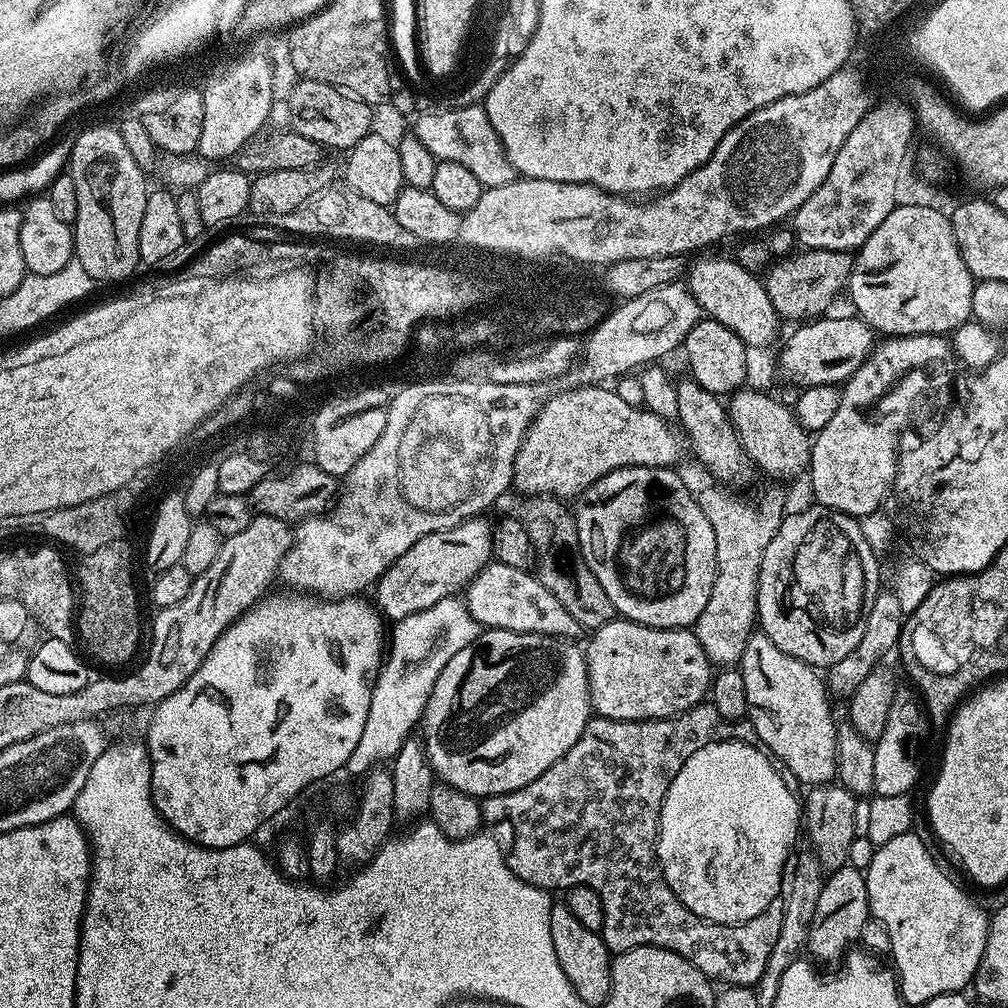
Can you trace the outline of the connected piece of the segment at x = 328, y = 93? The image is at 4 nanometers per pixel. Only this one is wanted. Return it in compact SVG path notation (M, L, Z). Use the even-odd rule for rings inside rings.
M306 80L295 81L297 84L288 92L288 120L291 131L302 134L302 138L310 138L310 142L318 142L321 149L353 148L362 138L372 131L373 105L365 100L357 100L347 92L330 86L326 82Z

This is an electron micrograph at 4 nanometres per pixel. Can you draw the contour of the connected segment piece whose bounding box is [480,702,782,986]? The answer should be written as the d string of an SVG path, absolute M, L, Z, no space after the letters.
M710 702L696 704L690 711L679 712L676 716L671 716L665 720L605 720L593 718L588 721L586 730L580 735L578 742L574 742L574 746L570 746L570 750L561 760L554 762L554 766L550 766L550 770L546 770L546 774L534 778L534 782L530 782L530 786L522 786L522 790L514 790L501 796L483 797L480 814L487 823L488 820L492 824L500 824L503 820L509 820L512 823L512 852L510 848L507 853L508 865L510 870L514 870L514 874L518 874L518 878L522 878L522 882L545 890L553 890L552 888L567 890L579 884L590 886L595 890L598 898L602 898L606 921L606 943L609 953L619 954L626 950L634 950L638 946L658 946L670 950L674 954L682 954L682 958L686 958L694 966L698 966L698 970L702 970L702 974L706 974L713 981L724 980L720 982L727 982L729 985L755 986L759 984L762 978L762 970L766 970L766 962L770 959L770 950L774 950L774 942L778 942L778 934L782 934L782 915L778 914L777 909L771 906L744 924L724 925L705 921L693 914L675 896L674 890L664 880L663 870L656 857L656 839L663 800L666 798L667 791L670 790L670 784L674 782L675 775L685 765L686 760L701 750L702 747L706 747L708 743L718 743L720 740L747 741L752 735L753 729L750 723L724 720L723 716L718 714L718 710Z

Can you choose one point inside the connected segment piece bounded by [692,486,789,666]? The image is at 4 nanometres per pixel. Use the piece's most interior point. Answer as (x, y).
(742, 528)

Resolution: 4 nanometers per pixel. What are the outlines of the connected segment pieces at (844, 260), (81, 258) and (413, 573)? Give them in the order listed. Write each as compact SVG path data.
M812 249L777 259L764 276L765 288L777 315L785 321L796 320L792 322L804 322L825 315L839 292L845 289L854 260L855 255L851 251Z
M100 124L75 139L70 157L70 174L78 189L74 259L94 282L124 280L140 264L138 230L142 230L142 213L150 191L145 169L134 162L119 127Z
M483 515L473 516L471 520L464 520L450 530L442 530L420 538L398 562L390 565L374 585L374 603L389 621L395 622L402 618L410 618L418 610L426 610L426 606L434 606L434 602L442 602L442 598L456 596L463 593L468 583L482 571L486 565L494 560L494 524L484 520Z

